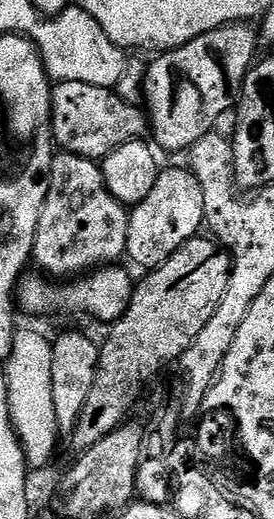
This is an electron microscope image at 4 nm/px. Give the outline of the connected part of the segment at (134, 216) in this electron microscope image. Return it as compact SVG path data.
M163 167L152 194L144 202L133 205L130 212L130 230L126 256L134 259L142 270L153 270L168 262L176 250L183 248L188 241L195 239L204 228L204 190L197 176L189 167Z

